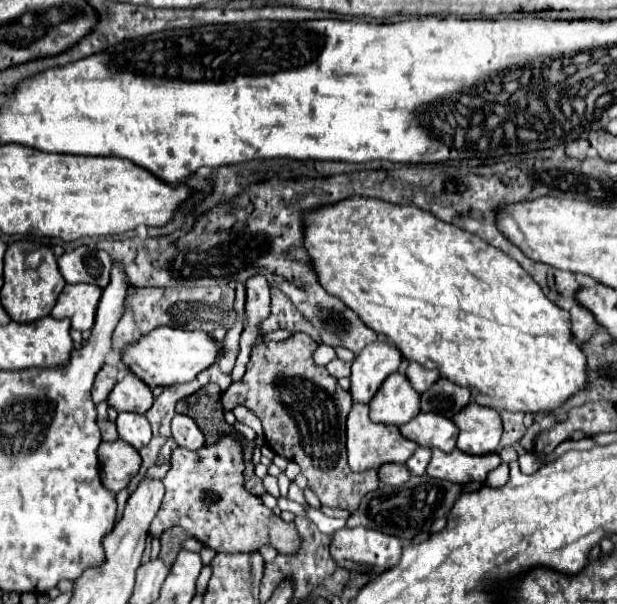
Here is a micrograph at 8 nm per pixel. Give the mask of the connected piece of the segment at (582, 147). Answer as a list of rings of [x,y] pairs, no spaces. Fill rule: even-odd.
[[[575,139],[565,147],[567,157],[573,157],[573,159],[585,159],[587,151],[589,151],[589,143],[585,139]]]

